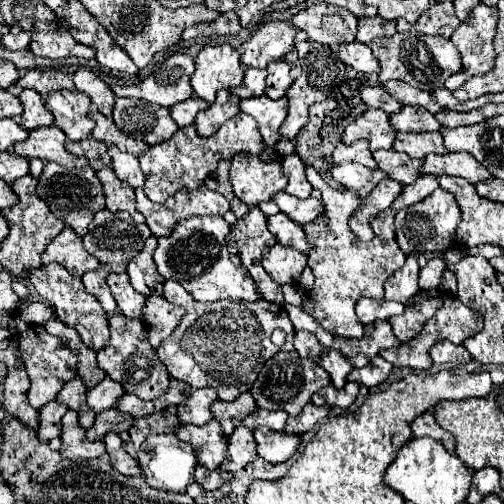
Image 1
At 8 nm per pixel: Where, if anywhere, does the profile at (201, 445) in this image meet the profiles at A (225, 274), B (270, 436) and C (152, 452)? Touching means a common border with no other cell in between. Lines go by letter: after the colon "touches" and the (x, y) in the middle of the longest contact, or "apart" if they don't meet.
A: apart
B: apart
C: touches (186, 443)

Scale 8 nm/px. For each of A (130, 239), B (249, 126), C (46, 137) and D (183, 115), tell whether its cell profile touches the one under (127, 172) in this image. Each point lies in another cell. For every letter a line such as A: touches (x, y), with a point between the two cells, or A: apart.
A: apart
B: touches (142, 172)
C: apart
D: apart

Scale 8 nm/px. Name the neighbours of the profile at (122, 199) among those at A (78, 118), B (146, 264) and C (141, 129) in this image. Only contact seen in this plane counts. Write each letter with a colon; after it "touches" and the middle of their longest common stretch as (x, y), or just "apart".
A: apart
B: apart
C: apart

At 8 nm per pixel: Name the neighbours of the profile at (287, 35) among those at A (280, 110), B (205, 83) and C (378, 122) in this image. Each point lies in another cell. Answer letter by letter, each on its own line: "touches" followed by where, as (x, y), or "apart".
A: apart
B: touches (240, 59)
C: apart

